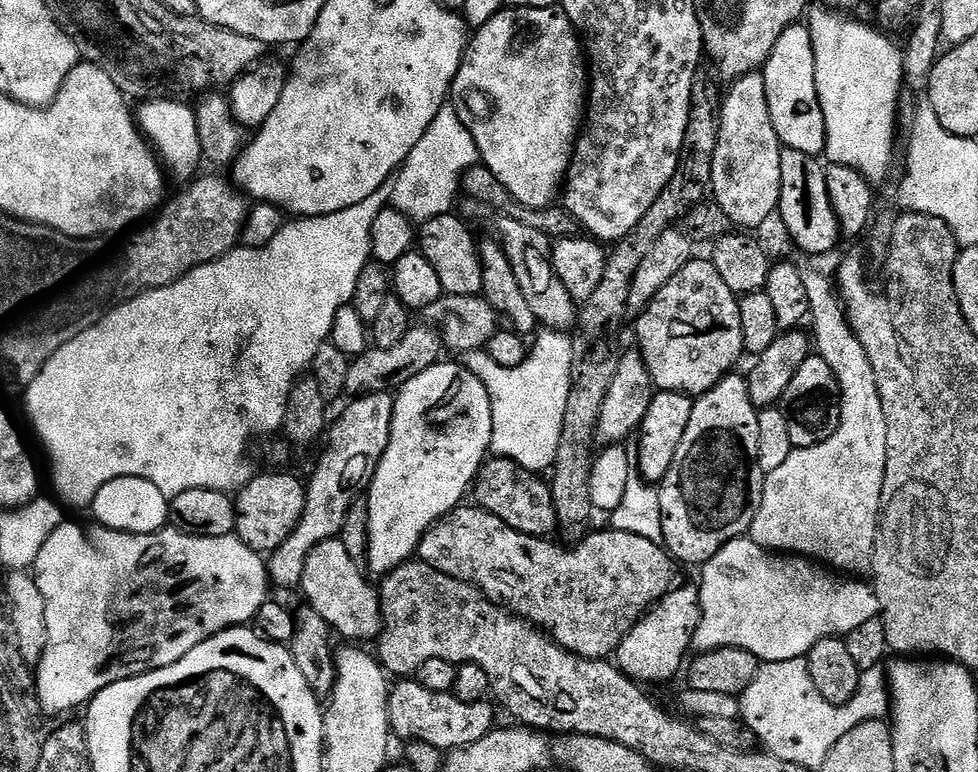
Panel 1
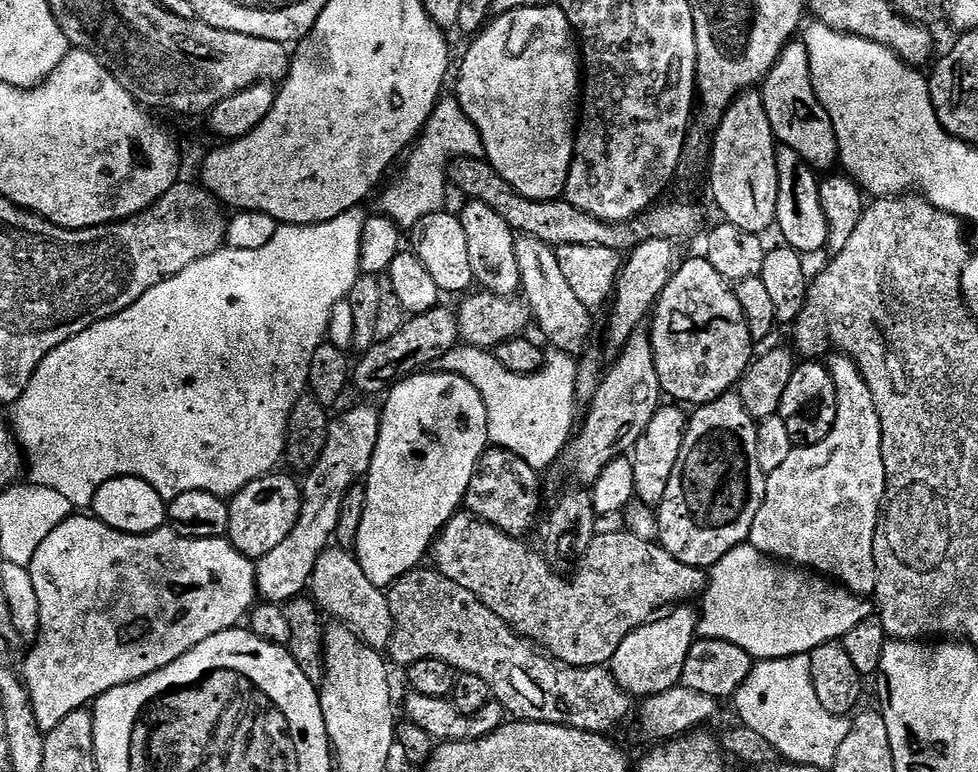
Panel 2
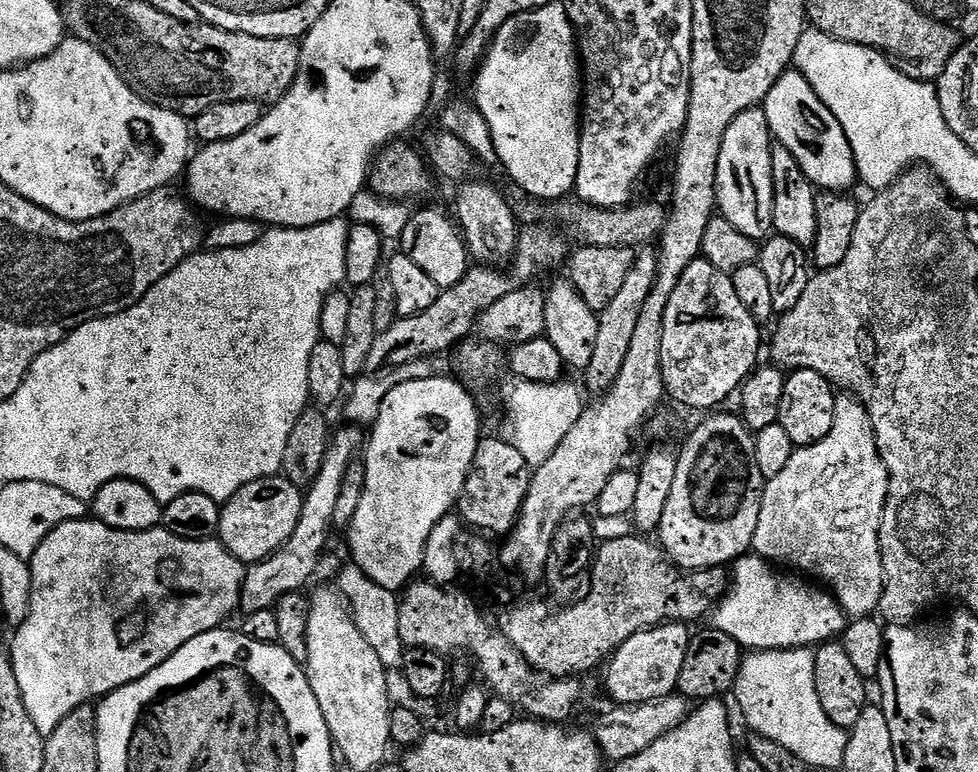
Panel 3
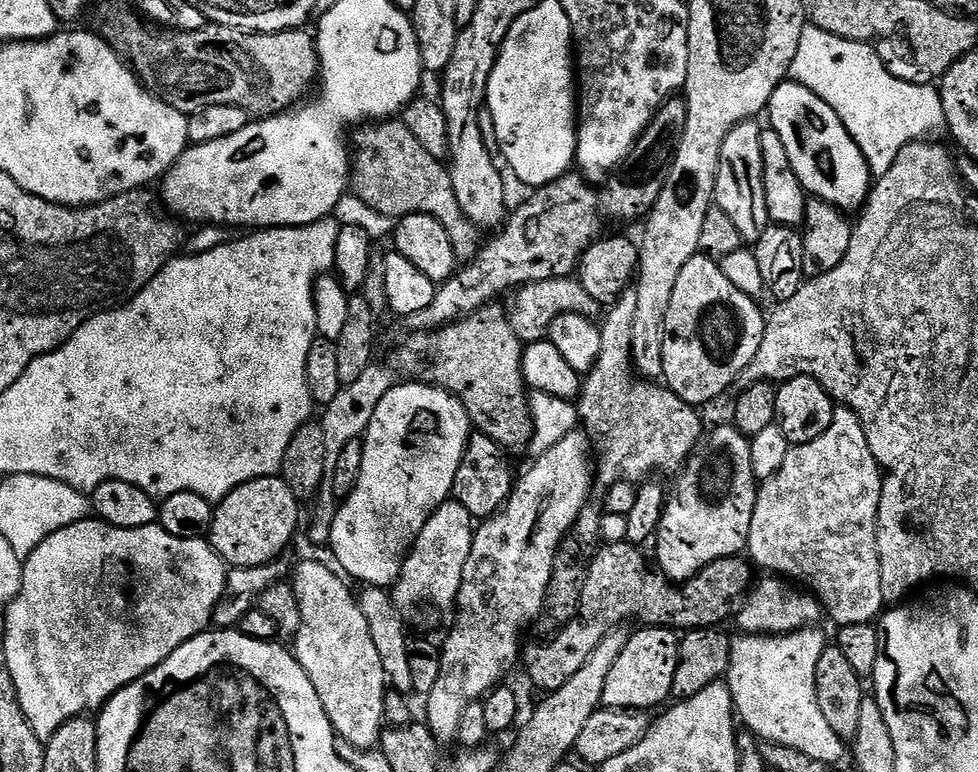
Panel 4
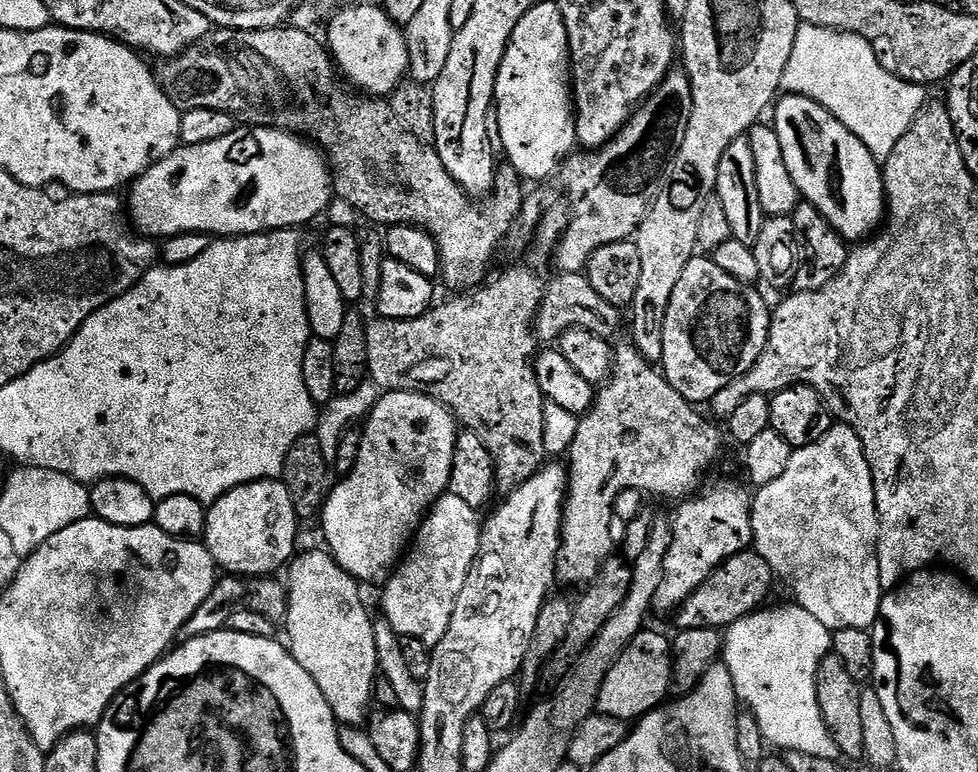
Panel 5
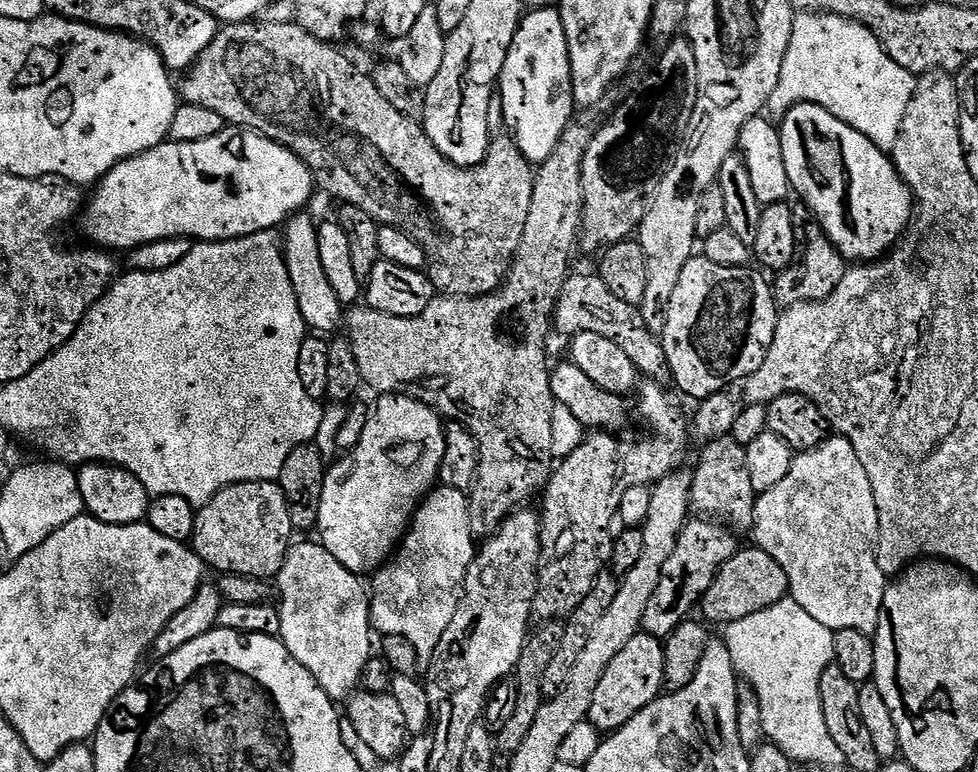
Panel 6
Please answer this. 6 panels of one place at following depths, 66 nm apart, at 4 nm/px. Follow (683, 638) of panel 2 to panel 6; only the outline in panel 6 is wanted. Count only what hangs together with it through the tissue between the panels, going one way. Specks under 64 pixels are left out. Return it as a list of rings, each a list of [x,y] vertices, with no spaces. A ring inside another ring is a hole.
[[[641,631],[614,659],[606,666],[606,674],[602,674],[602,682],[598,682],[598,690],[594,690],[594,702],[590,702],[588,711],[589,722],[601,734],[617,732],[634,714],[646,710],[650,702],[654,702],[665,691],[664,671],[666,658],[661,637],[651,636],[649,632]]]

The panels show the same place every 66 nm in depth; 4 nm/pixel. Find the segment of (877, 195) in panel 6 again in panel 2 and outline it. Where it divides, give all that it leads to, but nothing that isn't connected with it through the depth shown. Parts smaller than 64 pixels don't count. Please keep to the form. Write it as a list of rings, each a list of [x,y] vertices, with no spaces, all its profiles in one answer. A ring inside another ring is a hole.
[[[802,42],[788,44],[778,62],[768,71],[762,84],[766,114],[770,118],[772,133],[783,147],[798,150],[802,159],[814,169],[823,170],[837,163],[840,147],[830,122],[830,114],[822,106],[812,85],[808,51]]]

